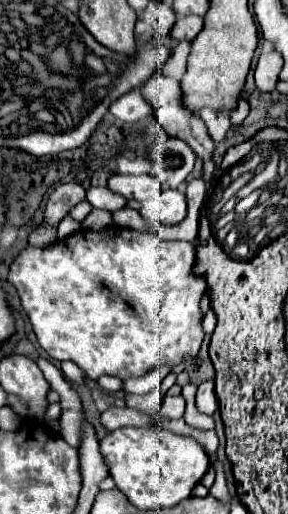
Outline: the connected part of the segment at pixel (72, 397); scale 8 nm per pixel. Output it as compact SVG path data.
M41 357L41 359L37 359L37 365L43 371L43 375L49 381L49 385L61 395L61 409L63 409L63 413L61 413L59 423L61 423L63 437L65 437L65 441L71 447L79 449L79 445L81 445L81 441L79 441L81 429L79 427L83 425L83 417L85 417L81 399L79 399L77 391L63 379L61 371L53 363L49 363L47 359Z

